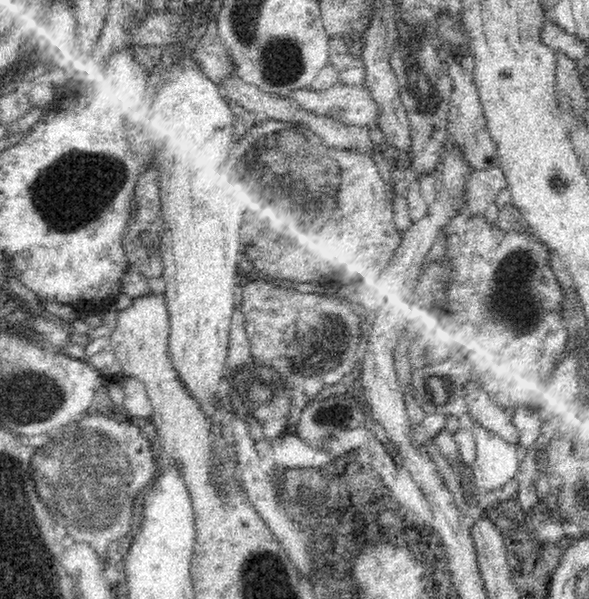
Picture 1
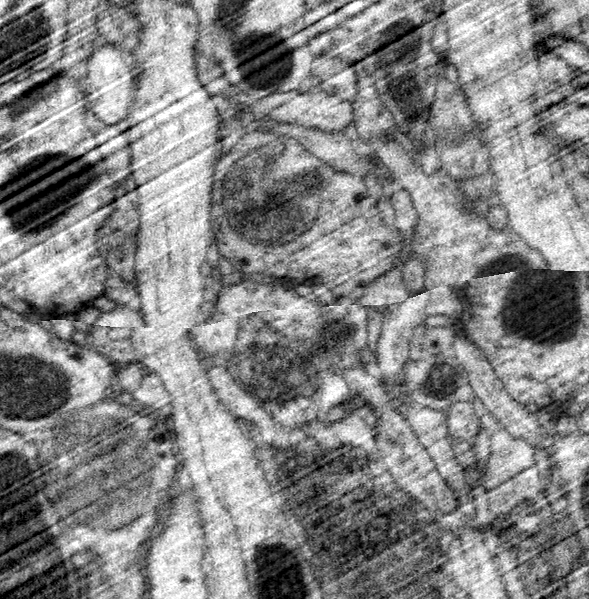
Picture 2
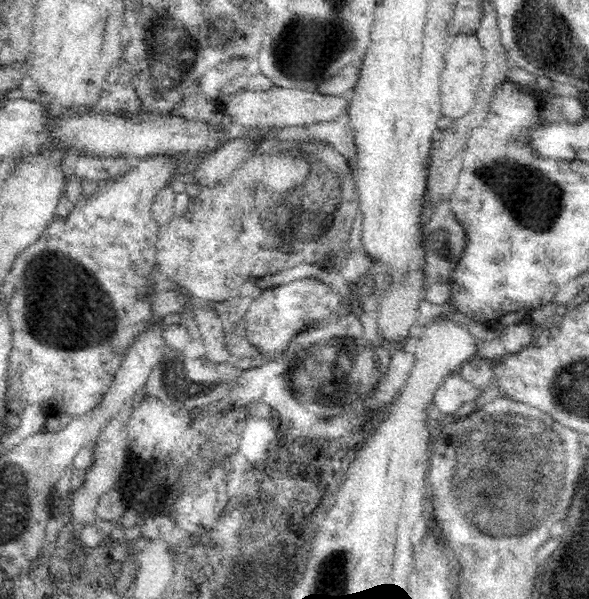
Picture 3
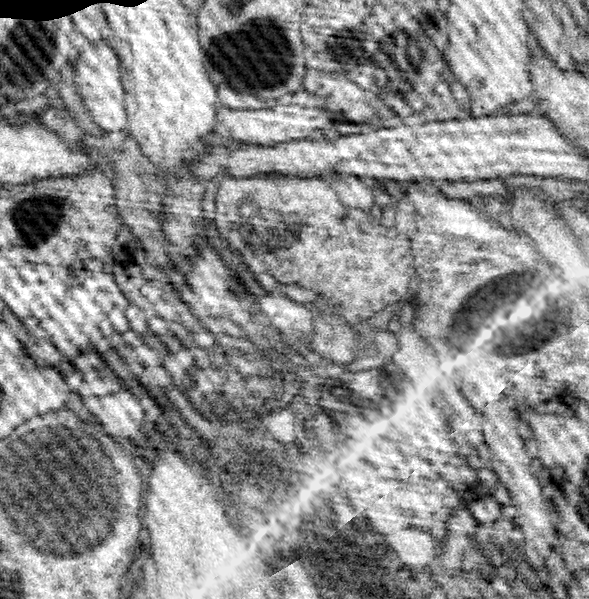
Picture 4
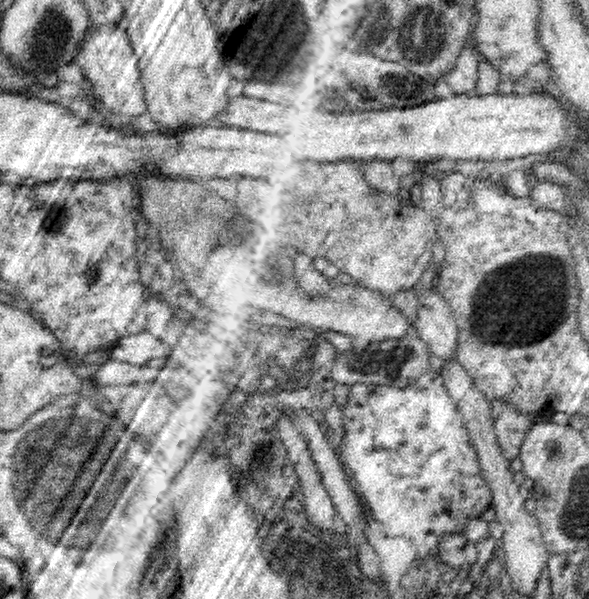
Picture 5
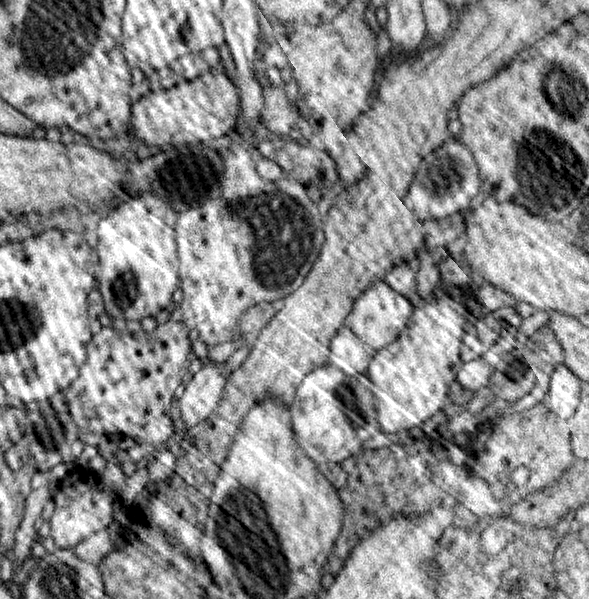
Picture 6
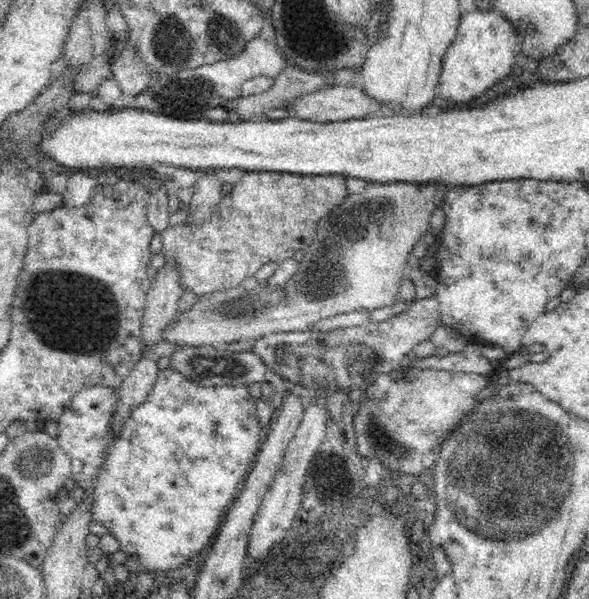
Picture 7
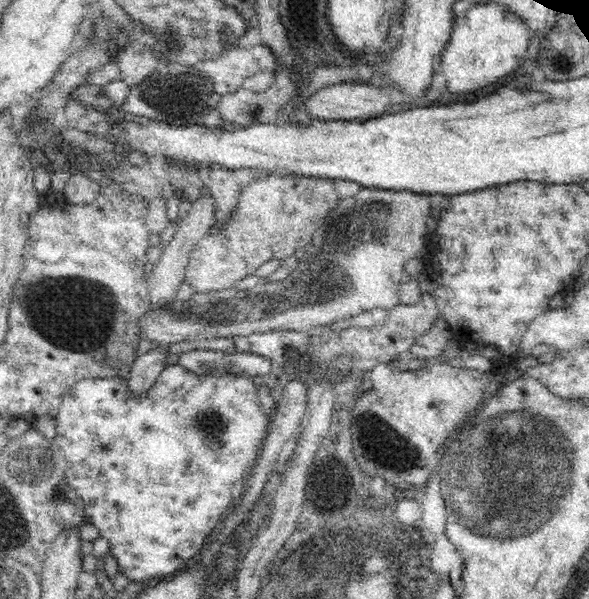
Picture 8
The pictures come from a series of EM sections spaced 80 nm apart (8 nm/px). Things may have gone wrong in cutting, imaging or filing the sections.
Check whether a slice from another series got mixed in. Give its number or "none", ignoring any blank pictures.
6

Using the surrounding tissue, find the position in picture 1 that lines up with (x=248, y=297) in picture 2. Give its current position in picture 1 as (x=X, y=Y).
(x=278, y=300)

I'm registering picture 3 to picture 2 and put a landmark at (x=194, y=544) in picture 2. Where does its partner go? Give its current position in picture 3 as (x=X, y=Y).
(x=416, y=546)

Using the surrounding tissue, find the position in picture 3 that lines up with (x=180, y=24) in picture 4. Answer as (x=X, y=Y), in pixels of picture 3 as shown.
(x=387, y=8)

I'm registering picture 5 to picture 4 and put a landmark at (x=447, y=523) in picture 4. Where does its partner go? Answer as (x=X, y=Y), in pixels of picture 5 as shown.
(x=430, y=531)

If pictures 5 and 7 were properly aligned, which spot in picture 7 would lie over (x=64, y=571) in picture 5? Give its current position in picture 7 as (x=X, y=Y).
(x=522, y=563)

